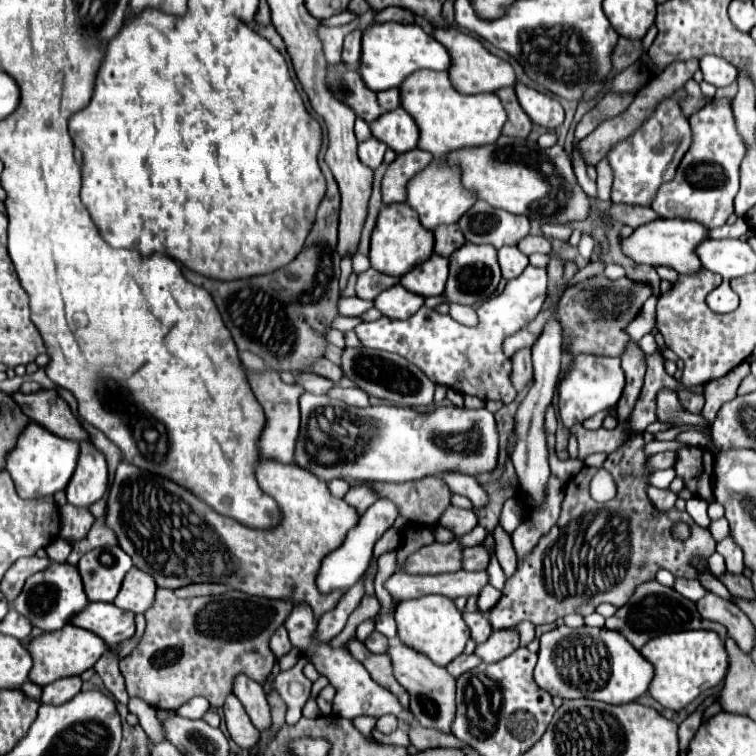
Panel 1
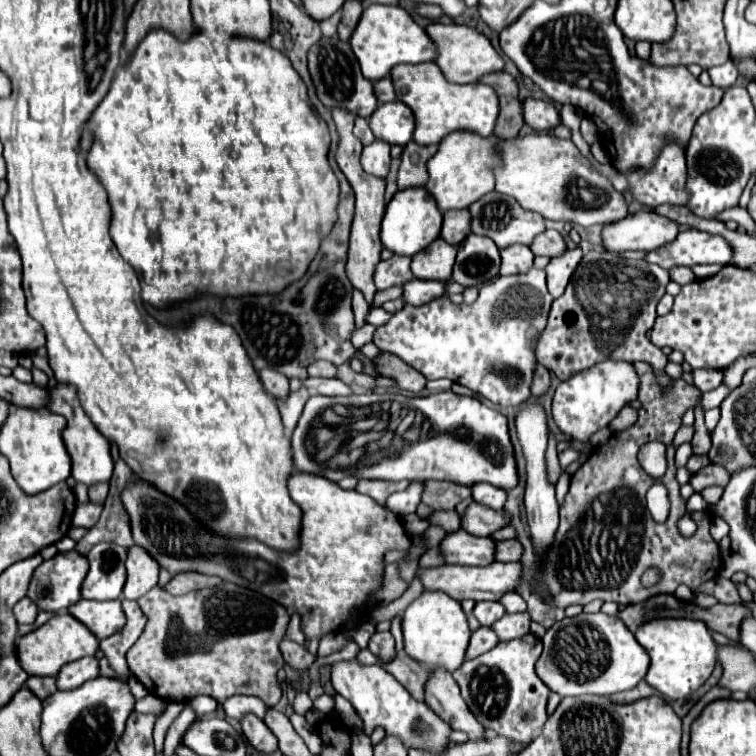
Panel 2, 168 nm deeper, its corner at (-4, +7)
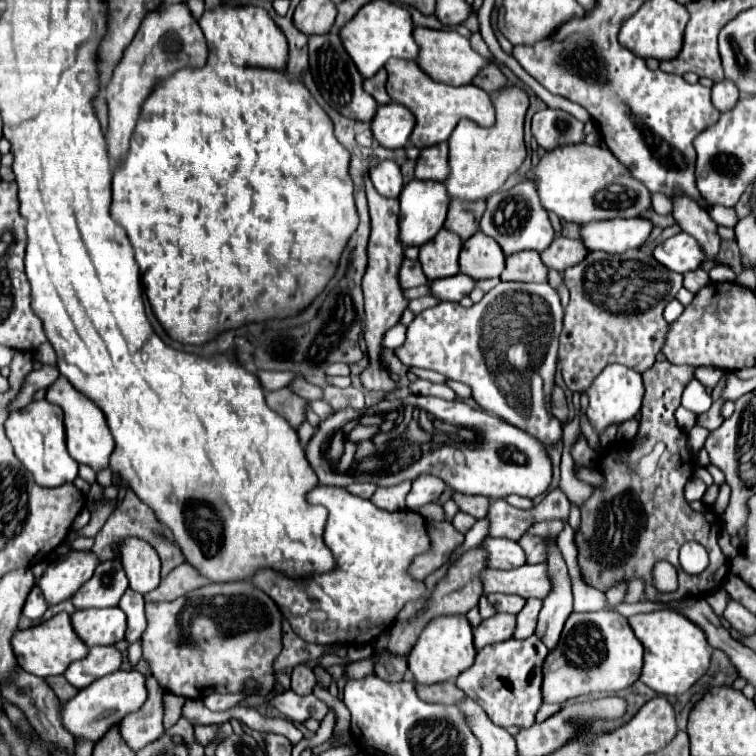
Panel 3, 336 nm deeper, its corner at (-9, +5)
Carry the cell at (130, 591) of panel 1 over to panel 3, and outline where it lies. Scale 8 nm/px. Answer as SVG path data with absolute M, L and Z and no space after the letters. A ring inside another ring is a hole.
M128 538L120 548L120 558L134 592L148 594L160 584L160 558L148 542Z

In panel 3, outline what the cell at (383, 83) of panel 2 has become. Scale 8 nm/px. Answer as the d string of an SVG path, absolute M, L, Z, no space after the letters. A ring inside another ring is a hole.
M380 70L374 78L368 78L364 80L364 90L378 102L378 104L388 104L390 102L390 96L386 92L386 70Z

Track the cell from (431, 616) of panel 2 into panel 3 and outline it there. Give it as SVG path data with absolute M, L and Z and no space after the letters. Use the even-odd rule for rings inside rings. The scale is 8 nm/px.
M450 614L432 618L424 624L408 654L408 668L418 684L436 684L444 680L456 680L460 672L474 664L474 658L476 650L472 644L472 626L468 618L462 614Z

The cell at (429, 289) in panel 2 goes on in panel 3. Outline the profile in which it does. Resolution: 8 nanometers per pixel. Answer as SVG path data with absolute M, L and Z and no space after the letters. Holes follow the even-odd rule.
M456 274L456 276L450 276L450 278L440 278L440 280L434 280L430 282L430 294L434 298L438 298L440 302L442 300L460 300L464 296L468 296L474 288L474 280L470 276L464 276L464 274Z

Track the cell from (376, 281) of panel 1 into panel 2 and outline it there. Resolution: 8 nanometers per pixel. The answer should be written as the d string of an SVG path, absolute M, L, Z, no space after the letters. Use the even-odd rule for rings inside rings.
M391 256L389 260L381 260L375 270L375 284L379 290L391 288L391 286L403 286L413 278L411 274L411 258L409 256Z

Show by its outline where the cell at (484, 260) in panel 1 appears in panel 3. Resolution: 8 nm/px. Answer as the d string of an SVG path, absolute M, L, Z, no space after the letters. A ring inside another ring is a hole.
M476 232L462 246L460 272L474 280L496 278L504 270L504 260L506 258L498 242L482 232Z

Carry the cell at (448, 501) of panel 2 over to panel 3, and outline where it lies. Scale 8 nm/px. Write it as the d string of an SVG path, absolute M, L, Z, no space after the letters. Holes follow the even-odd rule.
M454 492L452 500L460 506L462 512L474 516L474 518L484 518L486 516L486 510L488 510L488 504L490 500L486 496L468 496L468 494L462 494L462 492Z

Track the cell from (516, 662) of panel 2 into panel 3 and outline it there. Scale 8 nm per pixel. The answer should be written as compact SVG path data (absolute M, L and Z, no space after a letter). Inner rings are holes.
M532 634L530 638L498 642L478 652L476 662L456 678L456 686L478 702L490 720L502 728L530 728L536 722L536 712L542 706L542 662L548 654L544 642Z

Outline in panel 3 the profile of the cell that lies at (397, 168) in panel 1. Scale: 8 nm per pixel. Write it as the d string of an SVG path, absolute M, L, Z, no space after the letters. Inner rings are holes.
M442 142L440 146L430 146L424 148L416 160L416 172L414 178L416 180L436 180L436 182L444 182L448 176L448 144Z

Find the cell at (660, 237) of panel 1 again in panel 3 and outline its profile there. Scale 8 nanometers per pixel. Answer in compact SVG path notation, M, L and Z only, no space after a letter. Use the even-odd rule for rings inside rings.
M642 216L594 220L582 226L582 242L588 250L622 254L630 248L640 248L650 238L652 230L652 220Z

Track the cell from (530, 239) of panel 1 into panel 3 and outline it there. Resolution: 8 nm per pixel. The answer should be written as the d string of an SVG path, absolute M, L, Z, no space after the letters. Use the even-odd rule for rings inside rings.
M556 236L552 244L540 254L542 262L548 268L554 268L558 272L564 272L570 266L576 266L584 256L588 254L582 240L572 240L566 236Z

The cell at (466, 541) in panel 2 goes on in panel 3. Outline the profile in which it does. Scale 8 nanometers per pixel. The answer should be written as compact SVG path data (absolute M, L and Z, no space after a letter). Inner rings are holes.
M486 536L478 544L478 548L486 550L486 554L488 554L486 564L490 568L510 570L510 568L518 568L518 566L526 564L524 550L518 546L518 542L514 542L510 538L490 538L490 536Z

